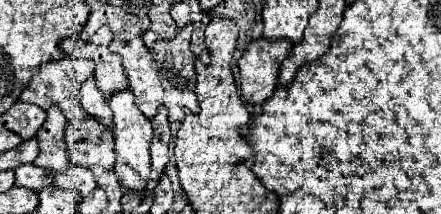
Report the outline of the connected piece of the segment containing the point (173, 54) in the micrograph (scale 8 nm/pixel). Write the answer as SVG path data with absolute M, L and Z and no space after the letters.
M193 23L181 27L173 39L161 39L161 43L147 47L141 39L133 43L123 43L115 51L123 57L123 69L129 79L129 89L135 93L139 109L153 117L159 105L169 109L169 121L181 121L187 113L199 111L199 101L195 95L195 53L191 51L191 31Z

